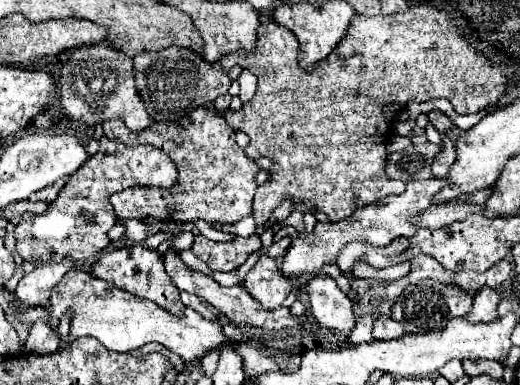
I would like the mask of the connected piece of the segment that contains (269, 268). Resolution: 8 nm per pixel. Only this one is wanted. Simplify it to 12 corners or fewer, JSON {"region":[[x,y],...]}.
{"region":[[261,255],[243,287],[265,309],[291,293],[275,259]]}

